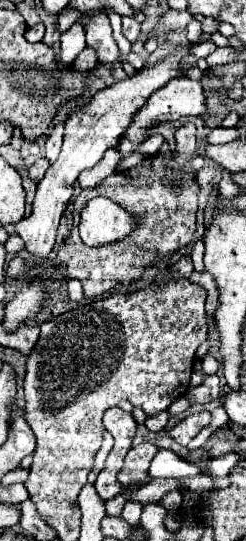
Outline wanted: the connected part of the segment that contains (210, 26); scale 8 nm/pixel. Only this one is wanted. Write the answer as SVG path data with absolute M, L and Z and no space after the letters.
M205 17L203 21L201 21L201 37L199 37L199 43L203 43L203 41L211 41L211 35L213 33L217 33L219 31L219 19L215 19L215 17Z

